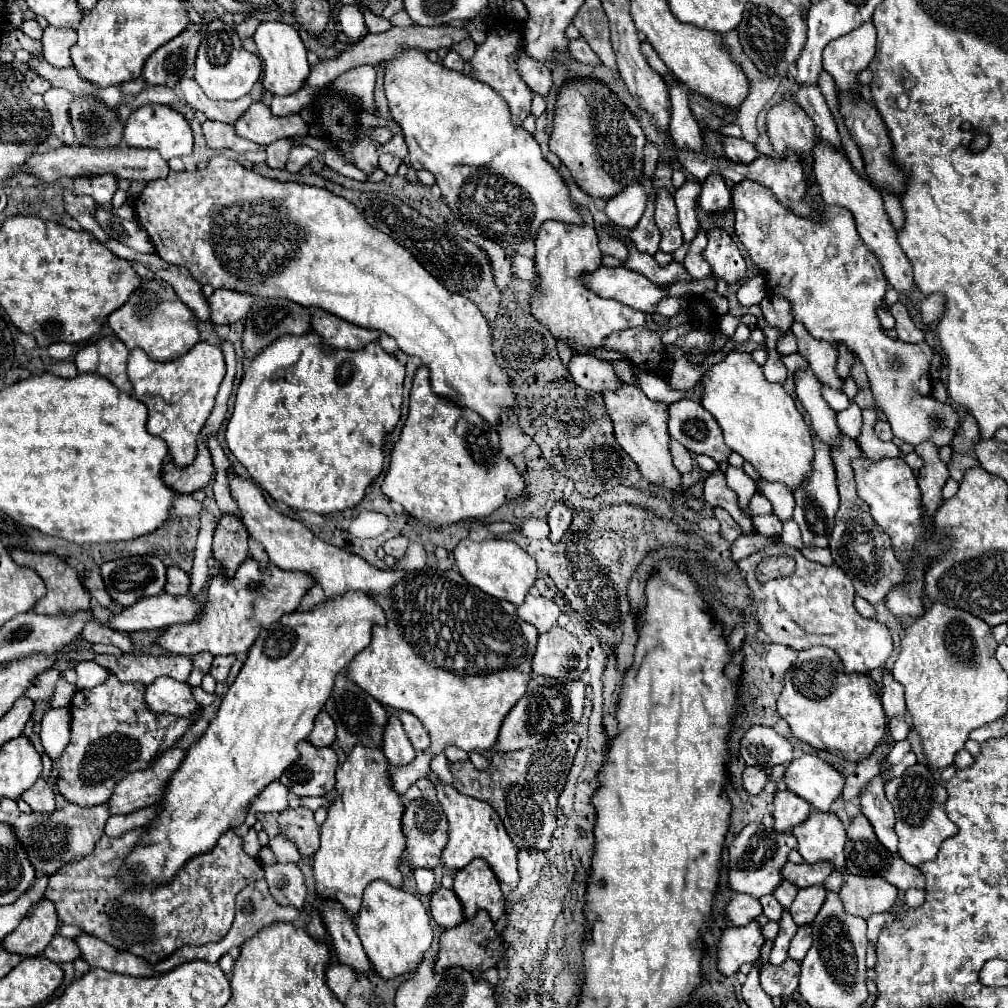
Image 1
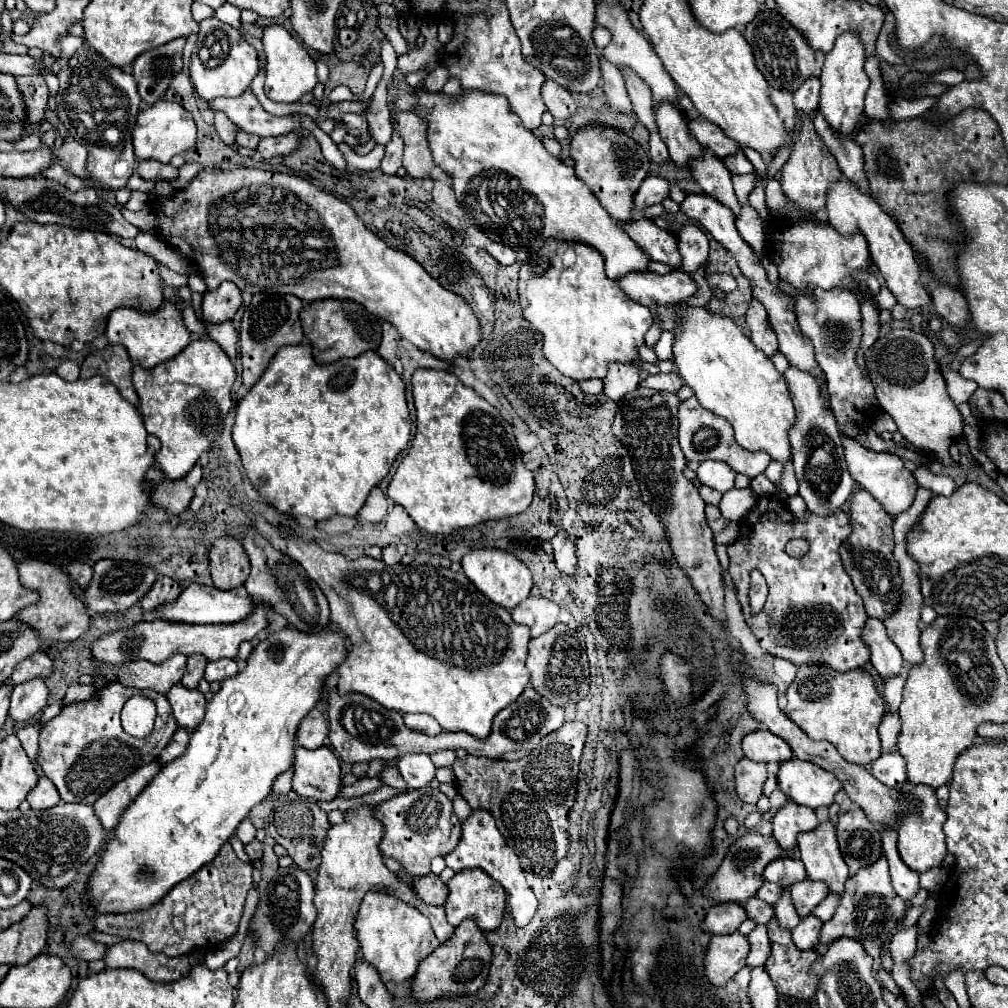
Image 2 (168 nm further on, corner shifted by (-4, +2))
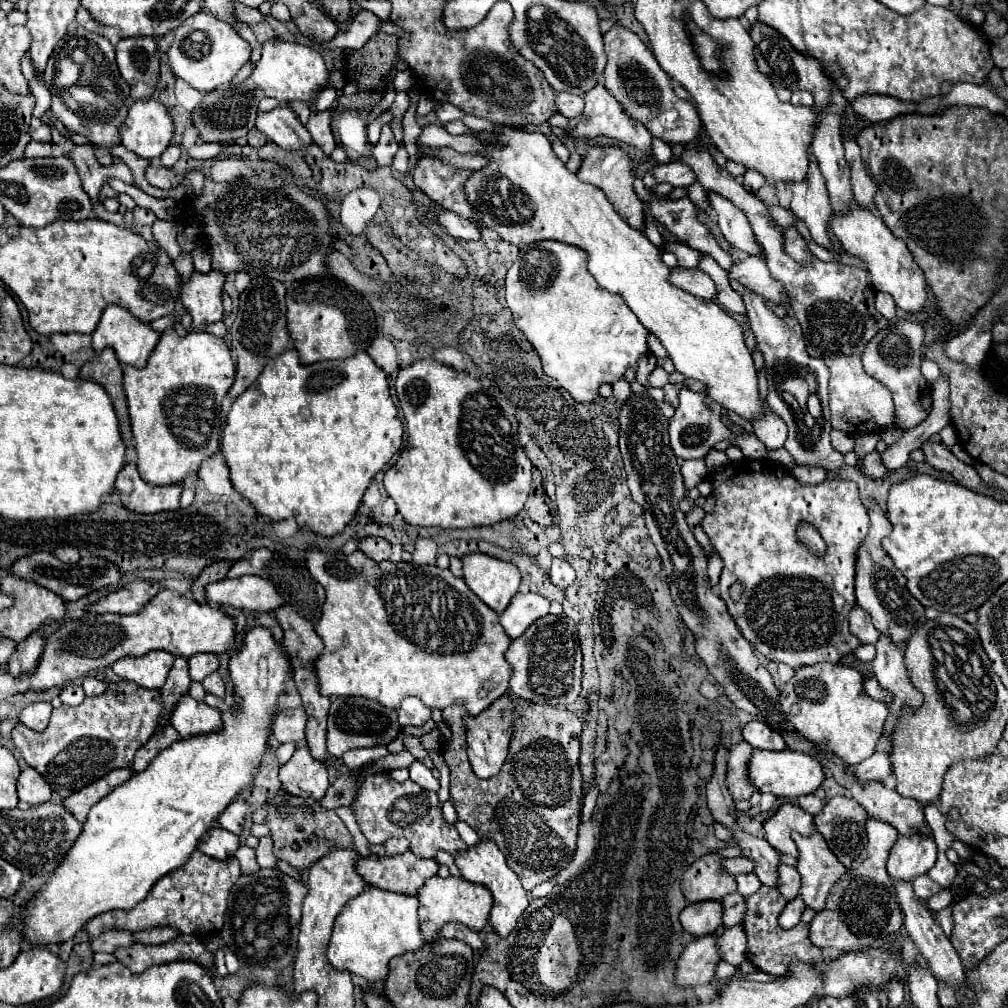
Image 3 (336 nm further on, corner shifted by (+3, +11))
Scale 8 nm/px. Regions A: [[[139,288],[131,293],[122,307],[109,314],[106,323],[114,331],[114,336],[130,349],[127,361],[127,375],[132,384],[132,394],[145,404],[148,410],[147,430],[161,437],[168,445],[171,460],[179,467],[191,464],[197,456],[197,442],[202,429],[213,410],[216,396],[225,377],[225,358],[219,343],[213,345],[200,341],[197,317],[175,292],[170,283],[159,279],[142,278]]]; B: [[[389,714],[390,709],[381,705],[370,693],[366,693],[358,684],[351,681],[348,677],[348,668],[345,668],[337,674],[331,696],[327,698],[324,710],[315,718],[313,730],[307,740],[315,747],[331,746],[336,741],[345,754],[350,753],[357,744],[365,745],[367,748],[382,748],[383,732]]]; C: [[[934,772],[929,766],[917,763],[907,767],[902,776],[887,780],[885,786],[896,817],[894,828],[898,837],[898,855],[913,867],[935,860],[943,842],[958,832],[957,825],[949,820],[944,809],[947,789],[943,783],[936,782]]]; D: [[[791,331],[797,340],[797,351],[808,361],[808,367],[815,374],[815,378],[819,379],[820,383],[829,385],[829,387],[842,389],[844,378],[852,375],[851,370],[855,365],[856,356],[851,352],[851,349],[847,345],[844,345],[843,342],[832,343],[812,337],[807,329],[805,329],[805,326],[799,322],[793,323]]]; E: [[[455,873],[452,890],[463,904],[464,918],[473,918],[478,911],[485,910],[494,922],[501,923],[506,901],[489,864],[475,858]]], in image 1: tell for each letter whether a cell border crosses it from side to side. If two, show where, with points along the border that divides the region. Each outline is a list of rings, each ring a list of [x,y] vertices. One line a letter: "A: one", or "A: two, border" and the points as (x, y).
A: two, border (199, 341), (181, 356), (166, 361), (153, 360), (139, 347), (130, 350)
B: two, border (323, 710), (335, 723), (336, 740)
C: one
D: two, border (834, 343), (836, 349), (835, 371), (843, 378)
E: one

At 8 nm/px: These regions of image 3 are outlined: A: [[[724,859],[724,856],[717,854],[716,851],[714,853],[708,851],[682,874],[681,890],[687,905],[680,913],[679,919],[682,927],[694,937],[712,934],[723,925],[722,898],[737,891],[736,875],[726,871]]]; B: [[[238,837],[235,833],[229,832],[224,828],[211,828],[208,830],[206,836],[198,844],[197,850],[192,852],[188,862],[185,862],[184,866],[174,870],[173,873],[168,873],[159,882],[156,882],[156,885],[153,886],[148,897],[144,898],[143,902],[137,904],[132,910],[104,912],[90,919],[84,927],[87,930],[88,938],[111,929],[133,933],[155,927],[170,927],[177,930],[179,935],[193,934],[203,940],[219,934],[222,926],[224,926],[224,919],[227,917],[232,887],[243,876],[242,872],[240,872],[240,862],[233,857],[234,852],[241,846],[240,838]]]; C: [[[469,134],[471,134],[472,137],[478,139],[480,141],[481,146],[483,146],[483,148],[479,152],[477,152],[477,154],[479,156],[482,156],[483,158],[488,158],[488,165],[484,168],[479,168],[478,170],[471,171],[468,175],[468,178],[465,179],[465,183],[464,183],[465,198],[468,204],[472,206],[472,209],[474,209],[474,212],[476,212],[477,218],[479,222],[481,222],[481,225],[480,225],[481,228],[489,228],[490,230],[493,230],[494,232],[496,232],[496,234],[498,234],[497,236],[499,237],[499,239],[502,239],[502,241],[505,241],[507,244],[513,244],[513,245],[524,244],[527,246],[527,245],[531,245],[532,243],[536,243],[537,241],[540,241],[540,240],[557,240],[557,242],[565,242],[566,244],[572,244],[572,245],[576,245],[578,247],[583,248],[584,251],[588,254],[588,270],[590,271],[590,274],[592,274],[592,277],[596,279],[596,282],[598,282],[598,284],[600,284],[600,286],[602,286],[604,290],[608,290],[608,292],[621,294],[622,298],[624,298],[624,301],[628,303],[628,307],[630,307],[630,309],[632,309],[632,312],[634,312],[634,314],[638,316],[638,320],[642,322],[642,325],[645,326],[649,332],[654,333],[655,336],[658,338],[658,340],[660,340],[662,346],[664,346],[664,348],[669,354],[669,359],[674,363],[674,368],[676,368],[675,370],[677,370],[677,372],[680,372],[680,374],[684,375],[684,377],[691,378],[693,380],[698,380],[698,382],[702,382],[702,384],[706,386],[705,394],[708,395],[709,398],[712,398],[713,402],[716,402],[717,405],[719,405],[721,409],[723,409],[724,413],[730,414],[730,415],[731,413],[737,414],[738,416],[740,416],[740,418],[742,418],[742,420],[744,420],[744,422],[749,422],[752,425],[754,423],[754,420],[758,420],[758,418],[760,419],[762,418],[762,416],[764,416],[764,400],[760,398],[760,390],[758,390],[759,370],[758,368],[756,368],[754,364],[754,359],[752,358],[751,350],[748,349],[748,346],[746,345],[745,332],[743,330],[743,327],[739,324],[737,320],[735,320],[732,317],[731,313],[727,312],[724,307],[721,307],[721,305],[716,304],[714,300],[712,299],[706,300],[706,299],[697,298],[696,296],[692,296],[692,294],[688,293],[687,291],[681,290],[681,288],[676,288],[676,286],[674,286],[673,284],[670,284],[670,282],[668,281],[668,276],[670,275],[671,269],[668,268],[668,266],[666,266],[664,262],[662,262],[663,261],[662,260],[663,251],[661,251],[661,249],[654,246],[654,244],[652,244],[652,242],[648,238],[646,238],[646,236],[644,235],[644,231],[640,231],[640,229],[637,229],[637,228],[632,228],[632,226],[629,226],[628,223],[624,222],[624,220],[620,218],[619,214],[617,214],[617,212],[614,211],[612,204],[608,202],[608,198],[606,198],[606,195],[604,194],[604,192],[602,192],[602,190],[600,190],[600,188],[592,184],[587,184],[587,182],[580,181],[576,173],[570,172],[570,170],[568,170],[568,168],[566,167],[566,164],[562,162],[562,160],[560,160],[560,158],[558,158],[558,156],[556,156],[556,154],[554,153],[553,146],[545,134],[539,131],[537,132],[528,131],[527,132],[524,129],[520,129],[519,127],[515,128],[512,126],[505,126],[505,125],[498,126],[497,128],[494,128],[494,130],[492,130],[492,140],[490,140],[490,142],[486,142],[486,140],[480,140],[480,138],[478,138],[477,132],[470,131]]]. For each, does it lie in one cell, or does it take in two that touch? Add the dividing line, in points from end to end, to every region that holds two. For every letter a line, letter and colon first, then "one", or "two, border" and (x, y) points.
A: two, border (720, 901), (704, 899), (687, 903)
B: two, border (197, 849), (199, 848), (204, 853), (218, 859), (232, 857)
C: one

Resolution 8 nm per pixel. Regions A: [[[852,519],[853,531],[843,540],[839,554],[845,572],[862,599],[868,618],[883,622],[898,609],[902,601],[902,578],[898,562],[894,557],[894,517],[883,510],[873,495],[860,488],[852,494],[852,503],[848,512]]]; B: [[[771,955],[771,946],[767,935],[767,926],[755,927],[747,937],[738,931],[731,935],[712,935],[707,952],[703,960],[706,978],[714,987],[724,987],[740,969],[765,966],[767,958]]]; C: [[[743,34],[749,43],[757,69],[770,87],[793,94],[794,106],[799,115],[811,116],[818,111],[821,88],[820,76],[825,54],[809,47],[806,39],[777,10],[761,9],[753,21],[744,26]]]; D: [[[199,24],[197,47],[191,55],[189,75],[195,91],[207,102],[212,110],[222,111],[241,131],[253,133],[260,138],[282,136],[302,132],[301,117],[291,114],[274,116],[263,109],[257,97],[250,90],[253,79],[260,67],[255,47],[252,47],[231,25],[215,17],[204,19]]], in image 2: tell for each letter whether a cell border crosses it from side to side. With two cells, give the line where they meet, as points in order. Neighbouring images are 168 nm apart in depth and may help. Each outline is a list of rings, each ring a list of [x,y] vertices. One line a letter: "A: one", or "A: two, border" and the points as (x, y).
A: one
B: two, border (746, 937), (749, 947), (745, 959), (746, 965)
C: two, border (819, 78), (811, 76), (792, 93)
D: two, border (249, 90), (247, 89), (239, 96), (218, 97), (209, 101)

